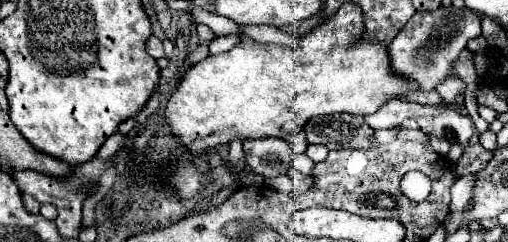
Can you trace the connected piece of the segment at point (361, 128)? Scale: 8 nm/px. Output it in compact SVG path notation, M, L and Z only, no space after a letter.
M333 114L319 116L307 122L305 136L309 144L325 144L329 150L371 150L377 148L375 130L365 122L363 116L355 114Z

